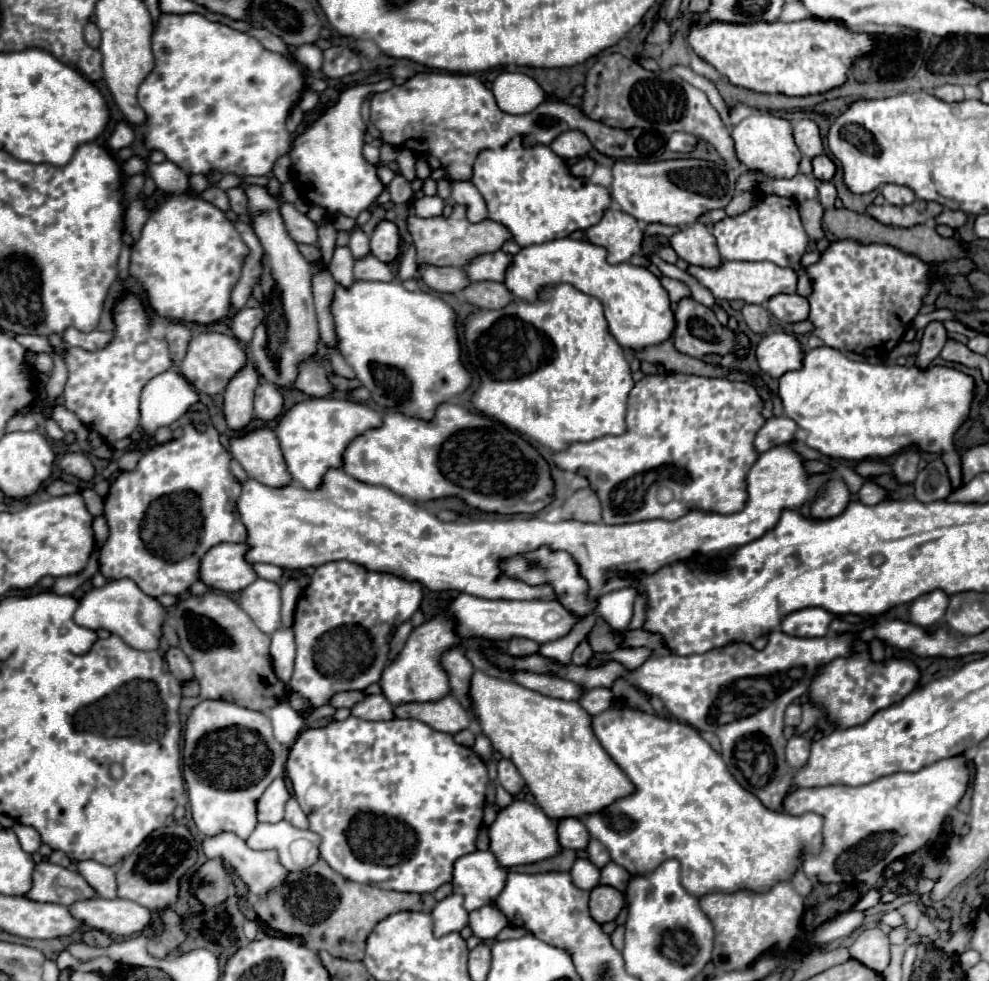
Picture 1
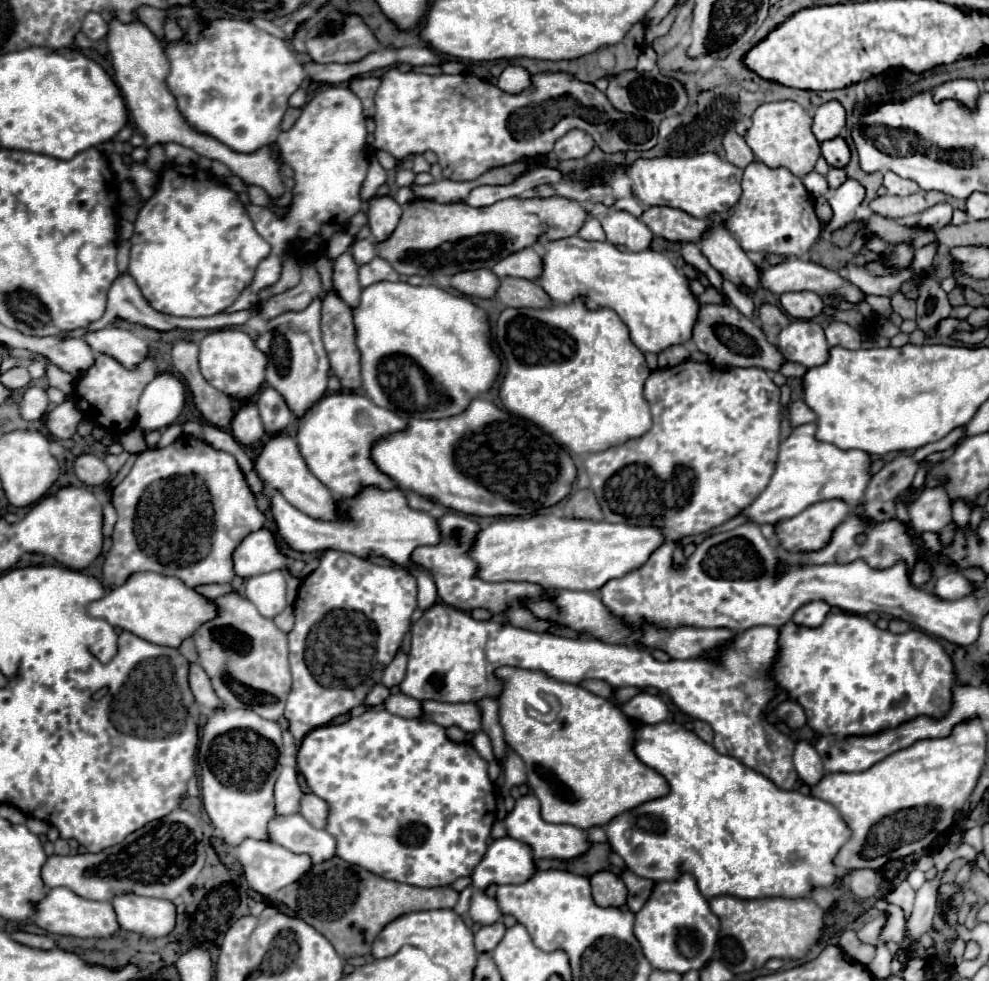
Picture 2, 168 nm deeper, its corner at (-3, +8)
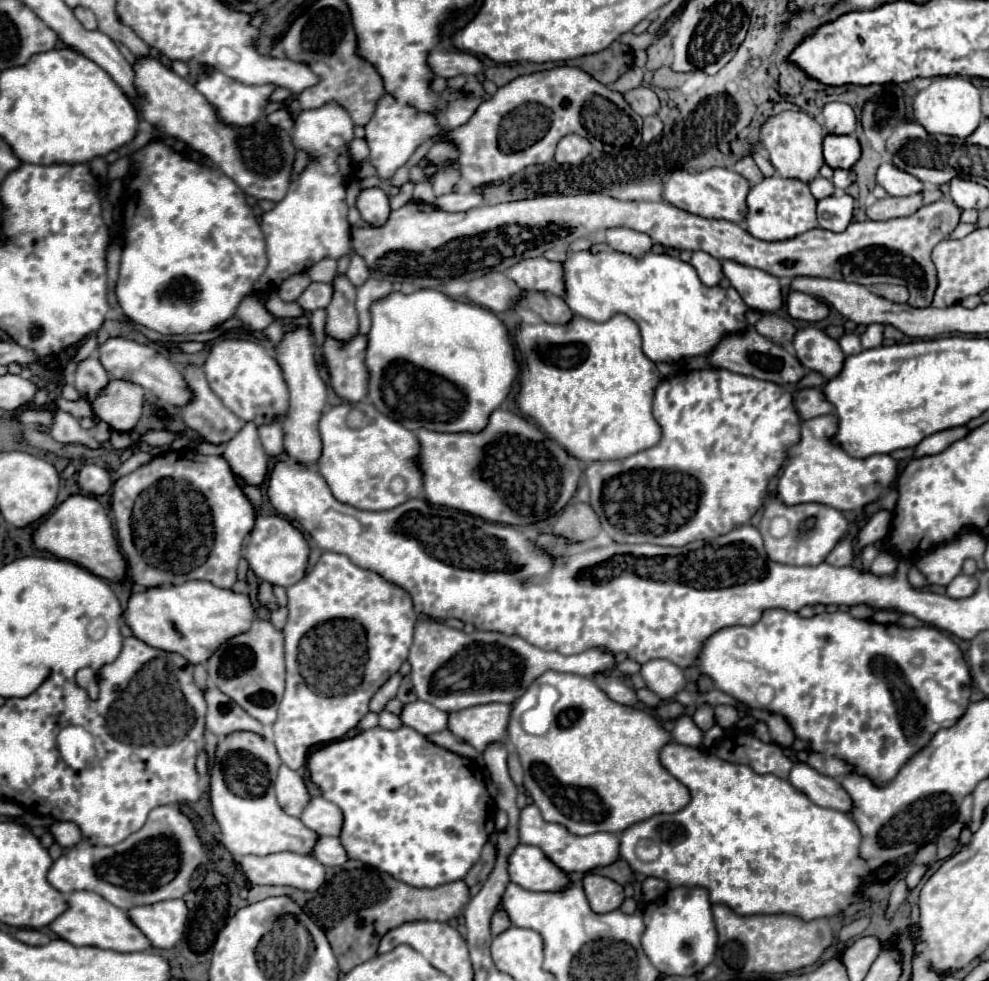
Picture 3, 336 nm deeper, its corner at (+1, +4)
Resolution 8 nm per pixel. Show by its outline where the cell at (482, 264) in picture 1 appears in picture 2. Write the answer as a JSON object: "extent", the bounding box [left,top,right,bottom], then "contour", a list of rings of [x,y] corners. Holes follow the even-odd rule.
{"extent":[491,248,541,280],"contour":[[[523,248],[499,260],[491,270],[499,278],[515,276],[515,278],[533,280],[537,278],[537,274],[541,274],[541,258],[537,258],[537,252],[533,248]]]}

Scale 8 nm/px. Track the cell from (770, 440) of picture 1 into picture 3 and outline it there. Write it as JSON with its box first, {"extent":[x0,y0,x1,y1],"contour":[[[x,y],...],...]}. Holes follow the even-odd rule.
{"extent":[795,388,835,420],"contour":[[[803,388],[795,396],[795,408],[803,420],[823,416],[823,414],[831,414],[835,410],[833,404],[825,398],[821,388]]]}

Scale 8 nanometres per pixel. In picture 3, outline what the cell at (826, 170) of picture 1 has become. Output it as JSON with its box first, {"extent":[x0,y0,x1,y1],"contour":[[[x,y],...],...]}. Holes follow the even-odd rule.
{"extent":[823,134,861,168],"contour":[[[827,134],[823,140],[823,156],[831,168],[851,168],[861,156],[859,140],[855,136]]]}

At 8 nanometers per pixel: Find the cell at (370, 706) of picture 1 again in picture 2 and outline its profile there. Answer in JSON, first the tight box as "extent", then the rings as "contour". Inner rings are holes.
{"extent":[383,694,421,718],"contour":[[[391,694],[385,702],[383,708],[391,714],[403,716],[403,718],[421,718],[421,702],[415,698],[409,698],[405,694]]]}

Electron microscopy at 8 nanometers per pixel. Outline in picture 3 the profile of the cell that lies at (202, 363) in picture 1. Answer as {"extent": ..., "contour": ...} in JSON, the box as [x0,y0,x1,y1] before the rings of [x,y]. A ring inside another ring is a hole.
{"extent":[203,338,289,426],"contour":[[[239,338],[219,340],[211,346],[203,370],[211,390],[243,422],[255,422],[257,426],[265,426],[273,424],[277,418],[287,416],[289,392],[283,378],[283,370],[275,356],[261,344]]]}

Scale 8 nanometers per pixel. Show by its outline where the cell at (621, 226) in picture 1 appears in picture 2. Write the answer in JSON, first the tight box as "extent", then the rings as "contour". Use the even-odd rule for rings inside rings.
{"extent":[601,210,653,252],"contour":[[[615,210],[603,216],[601,226],[611,244],[623,246],[631,252],[641,252],[649,248],[653,238],[653,232],[649,230],[649,226],[625,210]]]}

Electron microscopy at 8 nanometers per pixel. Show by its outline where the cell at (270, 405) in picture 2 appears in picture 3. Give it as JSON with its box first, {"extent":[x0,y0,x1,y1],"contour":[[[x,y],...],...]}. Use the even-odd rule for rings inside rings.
{"extent":[259,422,283,458],"contour":[[[273,422],[269,426],[261,426],[259,428],[259,438],[261,438],[261,444],[263,444],[265,452],[271,458],[275,458],[283,452],[283,430],[281,430],[279,422]]]}

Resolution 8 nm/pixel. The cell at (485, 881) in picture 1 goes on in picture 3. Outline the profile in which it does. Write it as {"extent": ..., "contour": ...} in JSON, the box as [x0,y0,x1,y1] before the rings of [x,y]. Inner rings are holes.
{"extent":[509,844,573,892],"contour":[[[519,844],[509,856],[511,882],[535,892],[563,892],[573,886],[569,872],[555,866],[541,848]]]}

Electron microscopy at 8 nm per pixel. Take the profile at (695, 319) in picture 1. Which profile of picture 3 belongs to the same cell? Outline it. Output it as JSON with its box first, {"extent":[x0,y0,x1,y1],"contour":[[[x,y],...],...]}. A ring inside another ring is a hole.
{"extent":[709,328,807,384],"contour":[[[749,328],[745,334],[731,334],[723,338],[723,342],[709,356],[709,362],[715,368],[725,368],[737,374],[753,376],[759,380],[769,380],[775,384],[797,384],[807,374],[803,364],[797,360],[797,356],[793,356],[787,348],[777,346],[765,336],[757,334],[755,328]]]}

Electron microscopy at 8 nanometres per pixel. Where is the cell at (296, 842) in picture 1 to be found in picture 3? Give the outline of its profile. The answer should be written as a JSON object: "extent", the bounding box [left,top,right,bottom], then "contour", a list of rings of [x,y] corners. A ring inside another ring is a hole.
{"extent":[313,836,349,866],"contour":[[[321,836],[319,842],[313,848],[313,856],[323,864],[323,866],[341,866],[349,860],[347,850],[343,848],[339,838],[325,838]]]}

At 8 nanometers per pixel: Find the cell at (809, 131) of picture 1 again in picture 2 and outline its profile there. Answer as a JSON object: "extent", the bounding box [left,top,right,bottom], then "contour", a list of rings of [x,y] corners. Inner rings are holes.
{"extent":[811,100,845,142],"contour":[[[833,100],[833,102],[821,104],[815,110],[811,130],[813,130],[813,134],[815,134],[815,138],[819,142],[837,138],[843,128],[845,128],[845,110],[843,110],[843,106],[839,102]]]}

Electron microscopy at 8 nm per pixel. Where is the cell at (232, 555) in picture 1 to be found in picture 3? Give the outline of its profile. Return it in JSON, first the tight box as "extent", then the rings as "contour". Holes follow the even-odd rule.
{"extent":[245,516,311,586],"contour":[[[257,516],[255,522],[255,536],[251,538],[249,546],[245,548],[245,558],[249,562],[249,568],[265,582],[279,584],[279,586],[293,586],[305,576],[305,568],[309,562],[311,546],[303,532],[295,528],[287,518],[281,516]]]}

